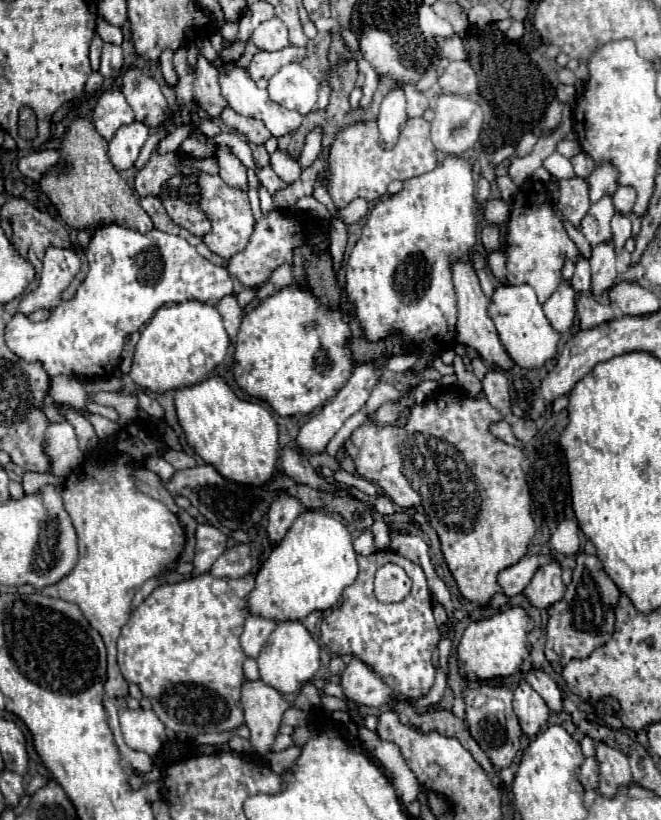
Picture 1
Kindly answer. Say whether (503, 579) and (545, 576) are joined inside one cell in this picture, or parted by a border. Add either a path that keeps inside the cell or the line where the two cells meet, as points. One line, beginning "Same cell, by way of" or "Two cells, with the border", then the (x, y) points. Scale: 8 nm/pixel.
Two cells, with the border (523, 593), (524, 589), (530, 584), (534, 573), (540, 567), (549, 565), (554, 558)

